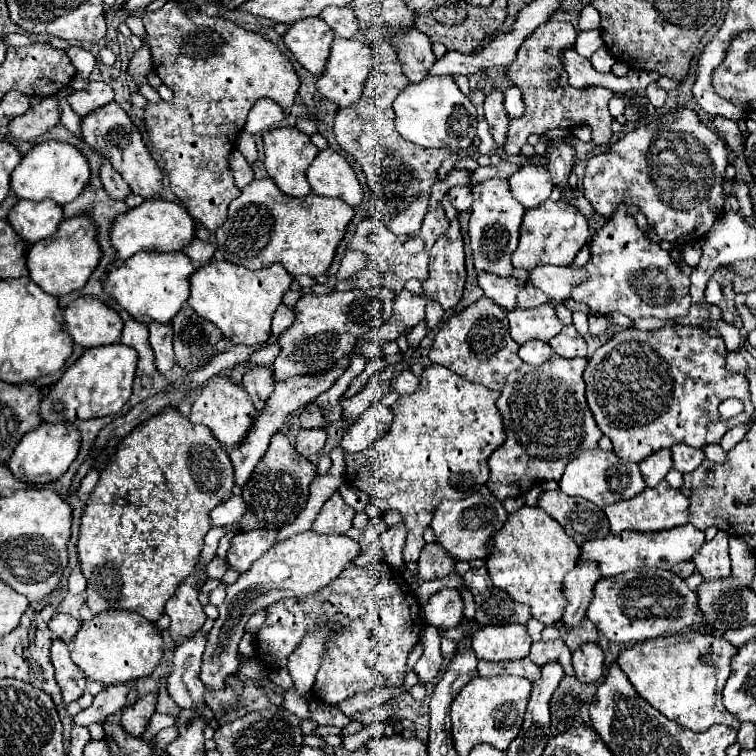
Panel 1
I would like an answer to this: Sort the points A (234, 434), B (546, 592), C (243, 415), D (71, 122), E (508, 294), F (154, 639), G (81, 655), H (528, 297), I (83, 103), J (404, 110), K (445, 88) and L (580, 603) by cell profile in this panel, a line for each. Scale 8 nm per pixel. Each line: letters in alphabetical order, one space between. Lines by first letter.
A C
B
D
E
F G
H
I
J K
L

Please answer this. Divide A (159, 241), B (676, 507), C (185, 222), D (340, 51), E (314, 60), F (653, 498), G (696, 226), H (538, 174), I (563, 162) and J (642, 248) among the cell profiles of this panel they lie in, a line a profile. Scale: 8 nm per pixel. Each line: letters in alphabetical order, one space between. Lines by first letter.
A C
B F
D
E
G
H
I
J

